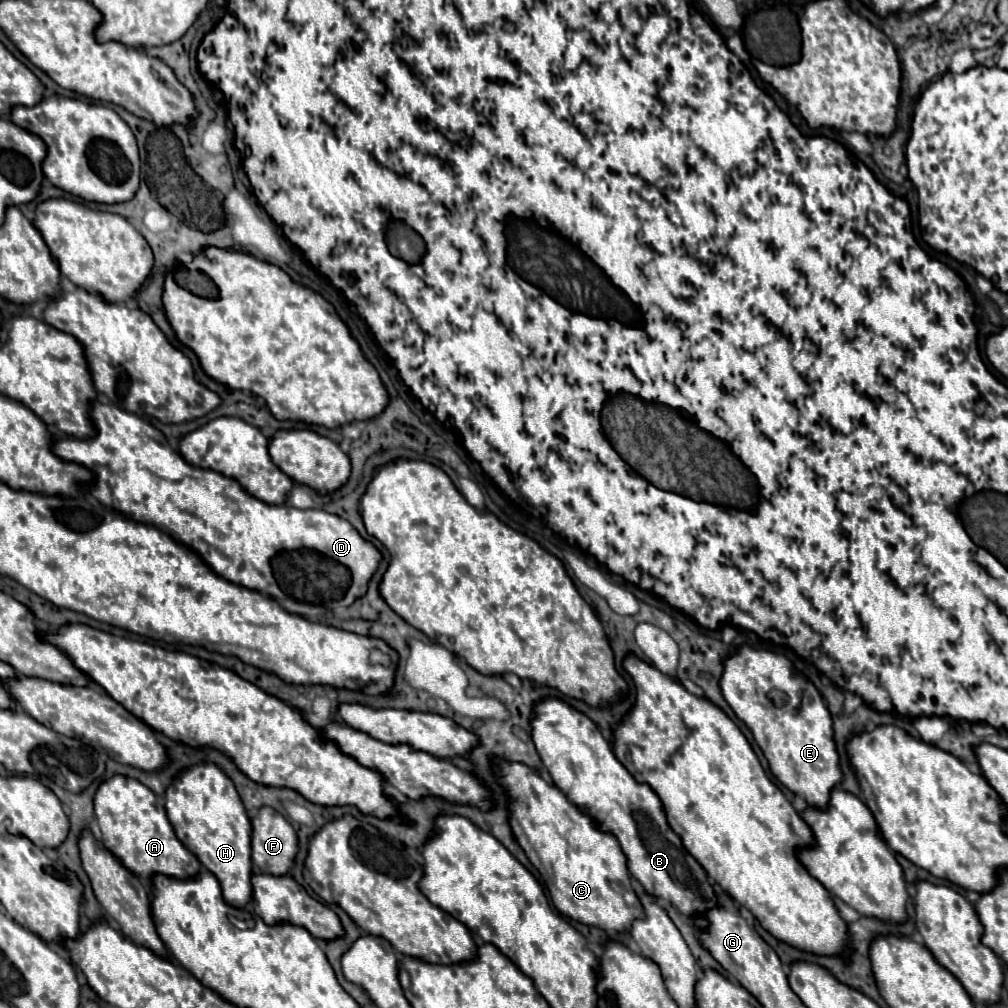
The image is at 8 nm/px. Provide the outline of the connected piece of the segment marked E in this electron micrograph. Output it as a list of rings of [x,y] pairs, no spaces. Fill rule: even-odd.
[[[742,646],[724,664],[720,688],[734,714],[748,726],[764,752],[770,772],[810,806],[828,808],[830,792],[842,782],[842,768],[834,742],[832,716],[816,686],[800,676],[786,656]],[[770,690],[784,692],[788,698],[786,704],[774,706],[768,698]]]

